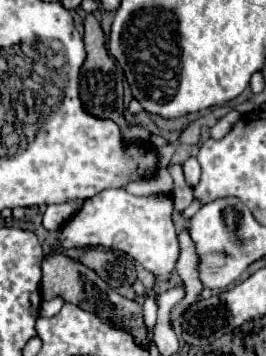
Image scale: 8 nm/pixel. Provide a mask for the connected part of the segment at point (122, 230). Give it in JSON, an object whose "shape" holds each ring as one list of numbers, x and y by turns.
{"shape":[[104,189,102,193,84,201,82,209,64,223,60,243,66,249,72,247,106,247,118,249,134,257,146,271,162,281,170,281,170,273,180,257,176,229,172,221,172,199,170,197,136,197,124,189]]}

